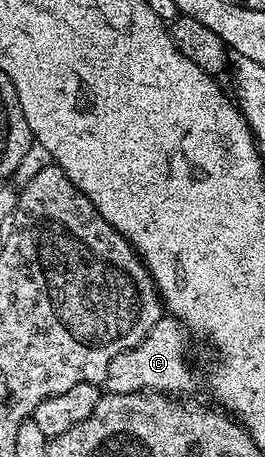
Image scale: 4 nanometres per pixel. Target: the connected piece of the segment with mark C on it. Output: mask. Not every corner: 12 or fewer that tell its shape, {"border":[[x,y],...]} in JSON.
{"border":[[162,317],[111,361],[111,395],[193,387],[187,329]]}

